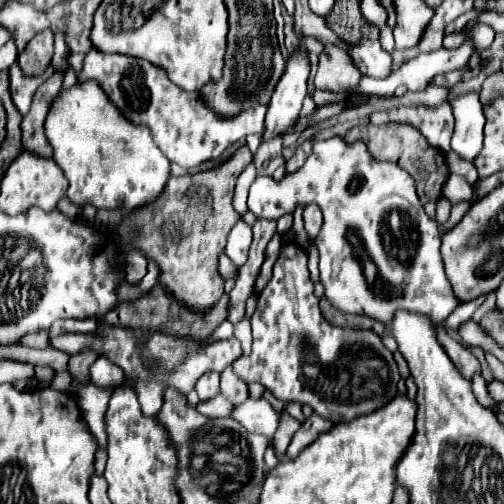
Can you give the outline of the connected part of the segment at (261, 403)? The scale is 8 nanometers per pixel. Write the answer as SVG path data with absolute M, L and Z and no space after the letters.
M246 399L242 405L236 405L232 417L238 419L248 431L266 435L268 439L274 437L282 421L282 413L276 411L266 399Z

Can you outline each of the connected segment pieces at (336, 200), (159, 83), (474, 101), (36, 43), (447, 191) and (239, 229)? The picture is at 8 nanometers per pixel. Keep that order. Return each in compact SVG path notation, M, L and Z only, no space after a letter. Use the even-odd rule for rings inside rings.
M330 137L326 141L316 141L306 163L284 179L276 181L268 175L256 177L248 195L248 209L264 219L280 219L293 213L298 205L306 207L308 203L318 205L324 213L324 223L314 243L320 253L320 283L324 285L326 299L336 309L352 315L366 315L390 325L398 309L424 315L432 323L442 323L458 307L440 259L438 223L426 215L414 179L402 167L388 161L376 161L362 141L346 143L342 137ZM366 261L372 261L378 267L378 277L384 283L380 291L372 291L364 277Z
M92 49L86 55L84 67L78 75L78 81L86 79L96 79L126 119L130 119L132 123L148 125L156 147L170 161L186 169L196 167L206 159L216 159L224 149L246 139L246 135L260 135L264 131L266 109L262 105L254 105L242 111L238 117L220 117L206 107L200 93L186 93L168 79L162 67L154 67L146 59Z
M478 93L460 95L452 101L456 127L452 137L452 149L466 161L472 161L482 149L482 129L486 123Z
M50 29L40 31L34 35L26 49L20 53L18 61L20 67L26 75L40 75L52 61L52 51L54 51L54 33Z
M450 175L448 181L444 183L442 195L448 197L452 203L462 201L462 199L472 199L472 187L462 175Z
M240 219L230 235L228 235L228 245L226 245L226 255L240 267L246 261L250 243L253 240L252 225L248 225L244 219Z

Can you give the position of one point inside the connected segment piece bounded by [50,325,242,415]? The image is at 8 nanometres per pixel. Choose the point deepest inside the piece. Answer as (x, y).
(176, 361)

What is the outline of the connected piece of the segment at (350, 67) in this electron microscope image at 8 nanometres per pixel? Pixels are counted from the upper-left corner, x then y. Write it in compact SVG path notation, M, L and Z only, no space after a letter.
M328 45L324 47L318 63L318 73L314 79L316 89L326 89L332 93L346 93L360 85L362 71L354 65L350 55L336 47Z

